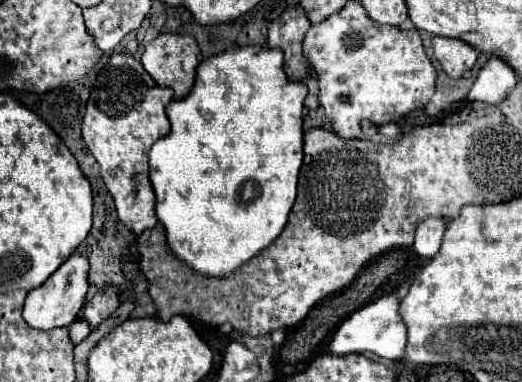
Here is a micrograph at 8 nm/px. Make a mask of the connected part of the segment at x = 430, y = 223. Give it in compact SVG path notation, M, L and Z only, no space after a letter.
M426 218L424 222L420 222L416 230L416 240L414 240L416 254L424 258L432 258L440 250L444 230L446 230L446 224L442 218Z

